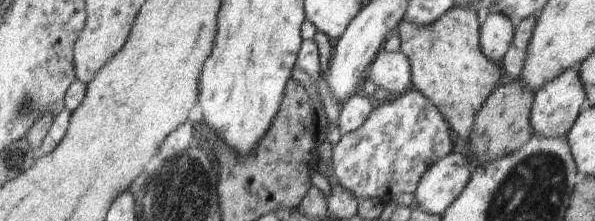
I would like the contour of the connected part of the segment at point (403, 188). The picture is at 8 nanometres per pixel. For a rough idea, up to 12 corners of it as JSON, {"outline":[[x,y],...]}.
{"outline":[[420,91],[372,108],[332,148],[355,198],[415,193],[453,150]]}

